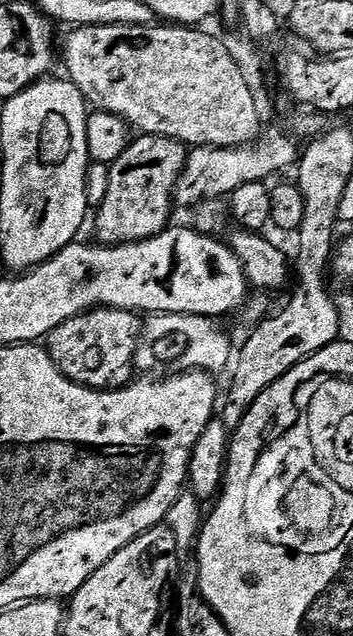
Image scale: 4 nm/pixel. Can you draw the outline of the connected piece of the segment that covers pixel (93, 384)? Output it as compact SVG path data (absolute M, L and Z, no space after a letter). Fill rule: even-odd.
M86 310L83 314L65 320L45 339L45 349L50 354L53 364L69 380L87 386L91 390L117 390L132 381L131 365L135 362L135 349L140 349L141 318L138 313L129 310Z

